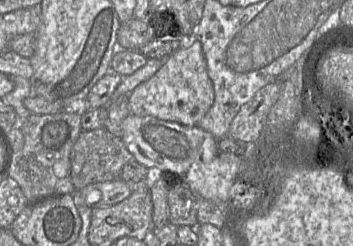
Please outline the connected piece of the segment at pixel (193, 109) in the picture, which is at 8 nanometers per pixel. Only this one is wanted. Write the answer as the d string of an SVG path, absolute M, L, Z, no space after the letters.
M195 41L189 47L173 52L149 80L138 85L128 98L132 115L152 116L187 127L197 126L214 103L214 88L207 73L202 45Z

